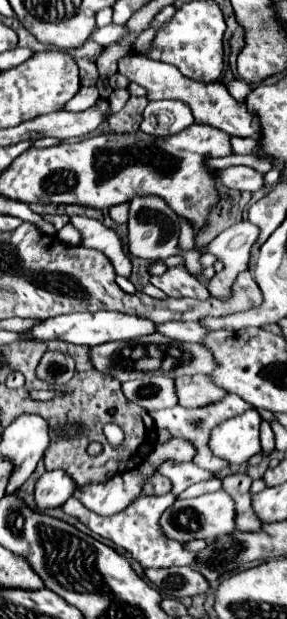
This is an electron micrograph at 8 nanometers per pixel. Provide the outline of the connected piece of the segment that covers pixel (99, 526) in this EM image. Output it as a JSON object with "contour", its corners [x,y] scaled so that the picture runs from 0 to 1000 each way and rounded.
{"contour":[[[603,798],[568,801],[498,801],[456,811],[443,824],[401,830],[401,834],[345,834],[317,824],[303,824],[268,805],[240,805],[220,814],[220,827],[240,834],[261,834],[282,847],[296,847],[324,863],[345,863],[373,872],[387,872],[401,882],[443,889],[498,918],[589,918],[589,914],[666,914],[679,905],[679,892],[638,889],[638,882],[617,882],[610,876],[568,869],[568,859],[554,856],[554,834],[610,811]]]}

